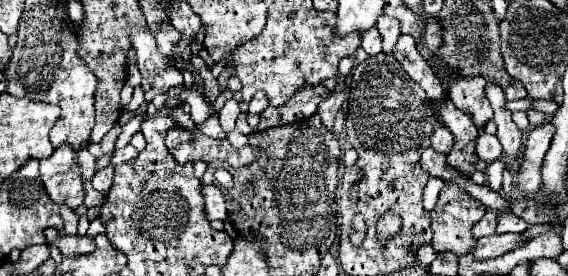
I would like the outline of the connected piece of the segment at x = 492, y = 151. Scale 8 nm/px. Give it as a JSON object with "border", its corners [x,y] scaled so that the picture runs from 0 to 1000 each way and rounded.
{"border":[[[845,482],[845,489],[842,489],[842,511],[838,511],[838,554],[842,554],[852,583],[866,591],[866,583],[873,583],[873,576],[884,562],[884,525],[880,525],[880,511],[877,511],[873,489]]]}

